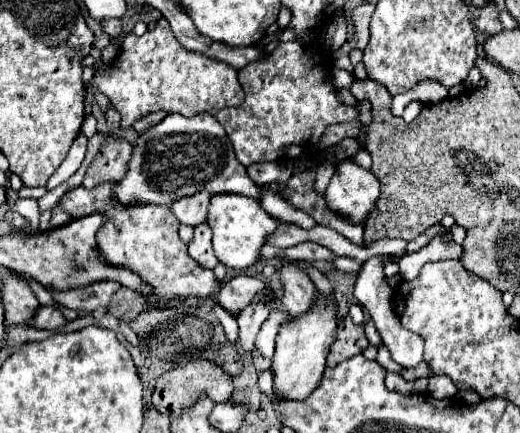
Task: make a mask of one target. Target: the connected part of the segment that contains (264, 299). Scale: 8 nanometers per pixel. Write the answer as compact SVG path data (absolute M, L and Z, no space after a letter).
M261 294L251 306L247 306L239 316L239 342L241 348L245 352L253 352L255 350L255 338L259 334L259 326L263 326L263 322L267 320L267 314L271 312L271 308L275 308L275 302L269 294Z

